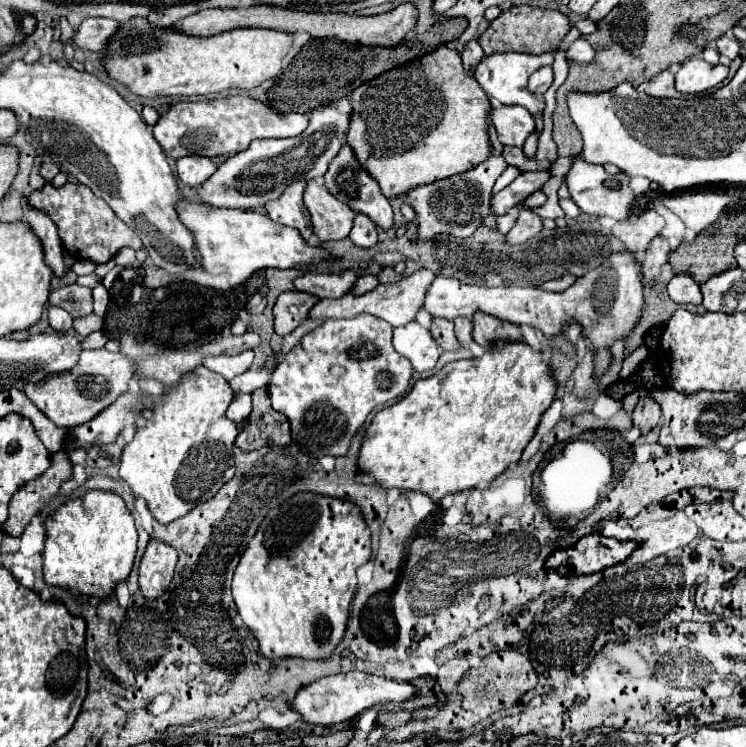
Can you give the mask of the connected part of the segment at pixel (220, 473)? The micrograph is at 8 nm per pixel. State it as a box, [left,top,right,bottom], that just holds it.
[119,367,239,525]

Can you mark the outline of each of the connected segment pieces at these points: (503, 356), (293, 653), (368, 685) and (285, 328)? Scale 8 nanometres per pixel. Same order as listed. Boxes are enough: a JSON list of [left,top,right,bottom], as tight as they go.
[[357,343,555,503],[233,493,371,659],[293,671,417,725],[275,291,317,335]]

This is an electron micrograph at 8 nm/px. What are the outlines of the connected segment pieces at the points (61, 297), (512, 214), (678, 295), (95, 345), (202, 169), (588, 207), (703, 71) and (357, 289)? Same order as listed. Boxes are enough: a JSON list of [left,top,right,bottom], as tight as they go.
[[49,283,93,317],[497,209,519,235],[667,277,701,305],[81,331,107,349],[177,155,217,187],[565,159,635,221],[675,59,729,93],[349,275,379,295]]

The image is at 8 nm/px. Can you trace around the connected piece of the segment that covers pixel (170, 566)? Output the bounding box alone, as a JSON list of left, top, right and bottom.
[139,539,177,599]

